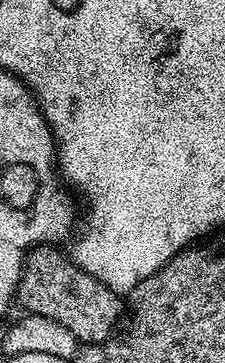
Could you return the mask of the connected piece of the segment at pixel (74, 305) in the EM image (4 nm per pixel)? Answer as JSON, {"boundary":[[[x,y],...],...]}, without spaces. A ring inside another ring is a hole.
{"boundary":[[[44,244],[28,254],[17,291],[18,305],[23,305],[27,314],[53,320],[68,330],[76,343],[103,344],[114,332],[123,310],[125,314],[124,299],[101,284],[101,280],[86,274],[70,257],[62,258],[55,250],[58,249]]]}

